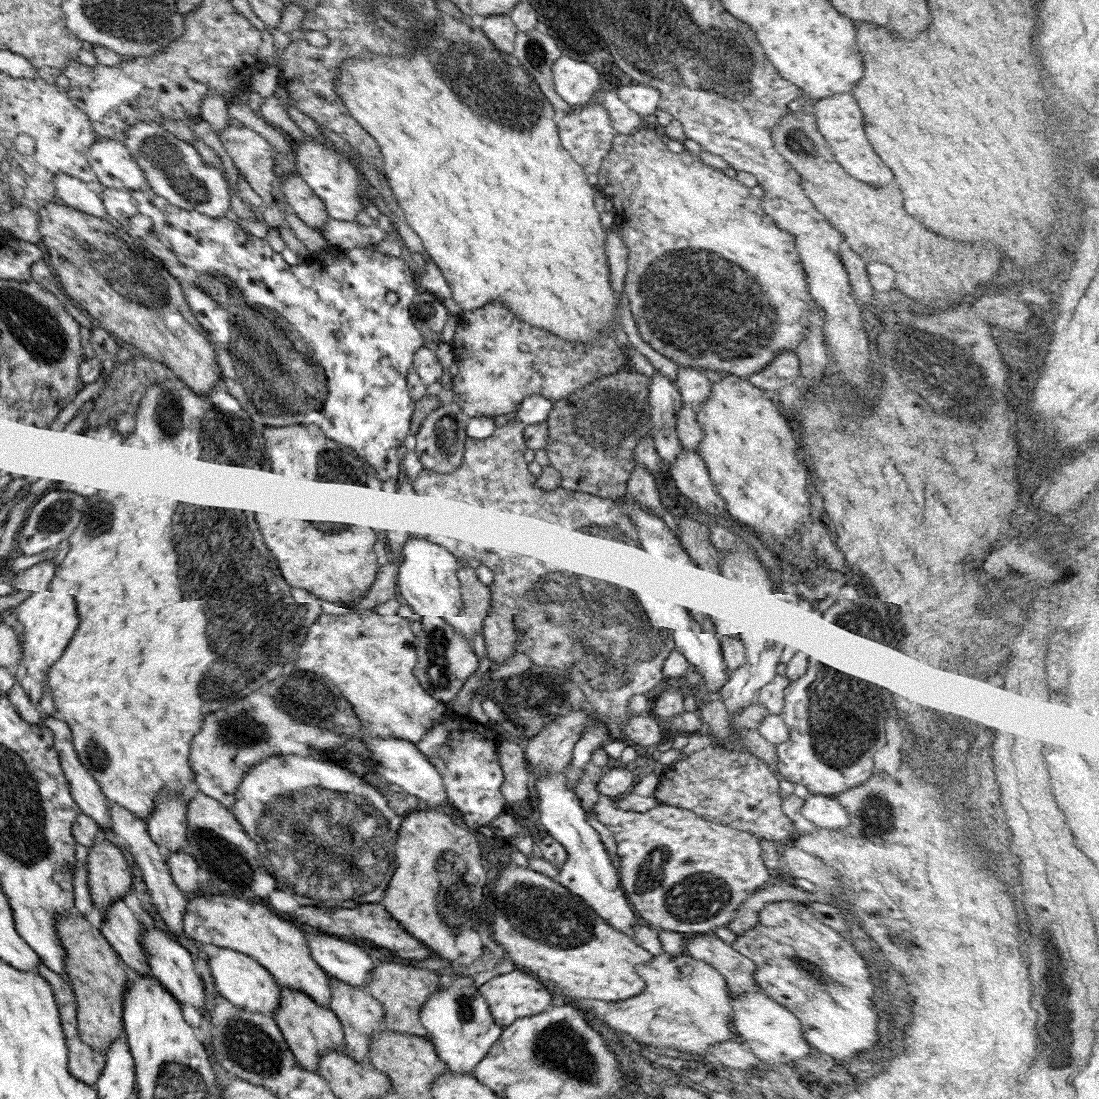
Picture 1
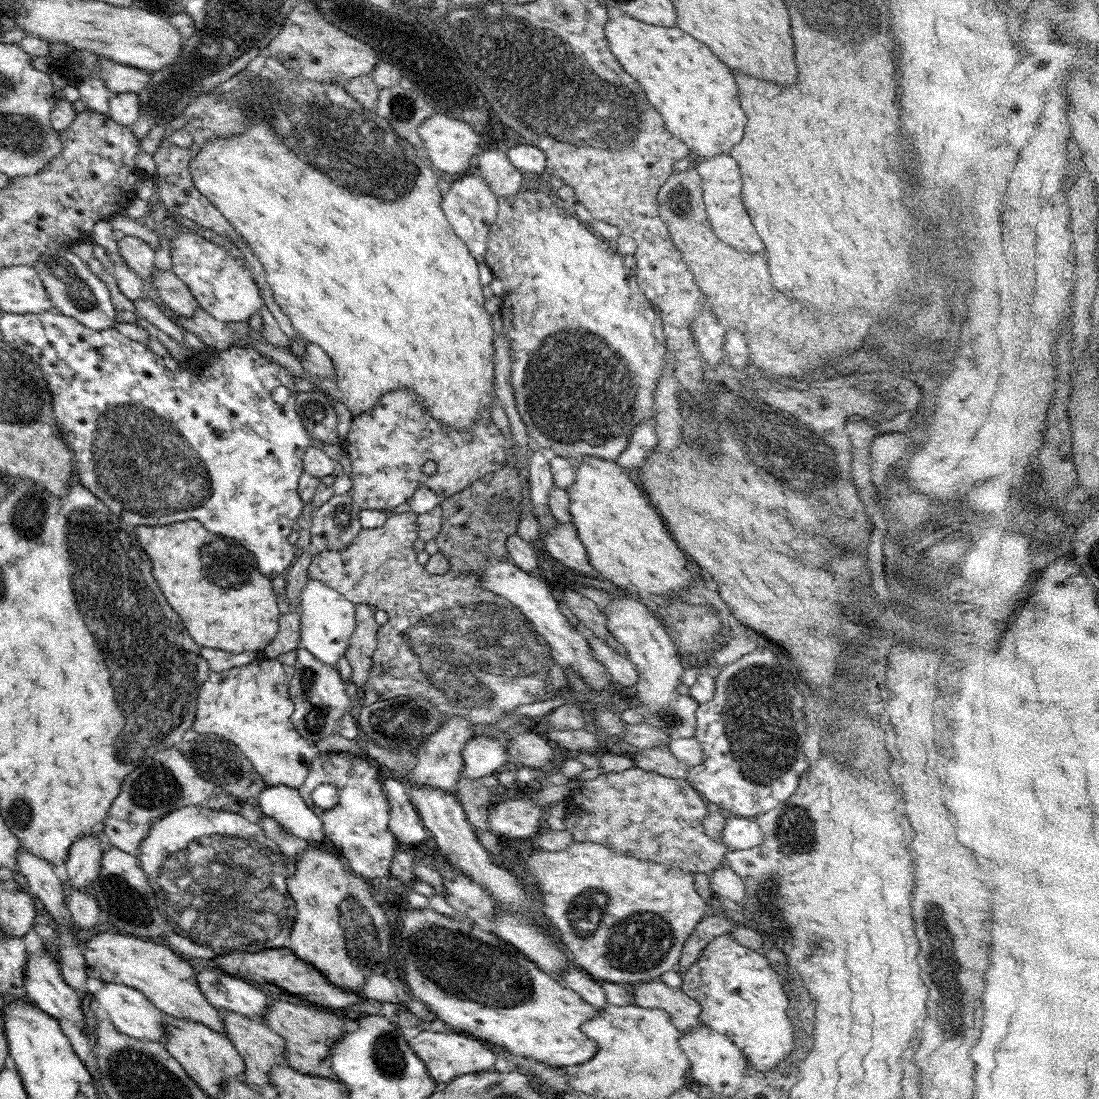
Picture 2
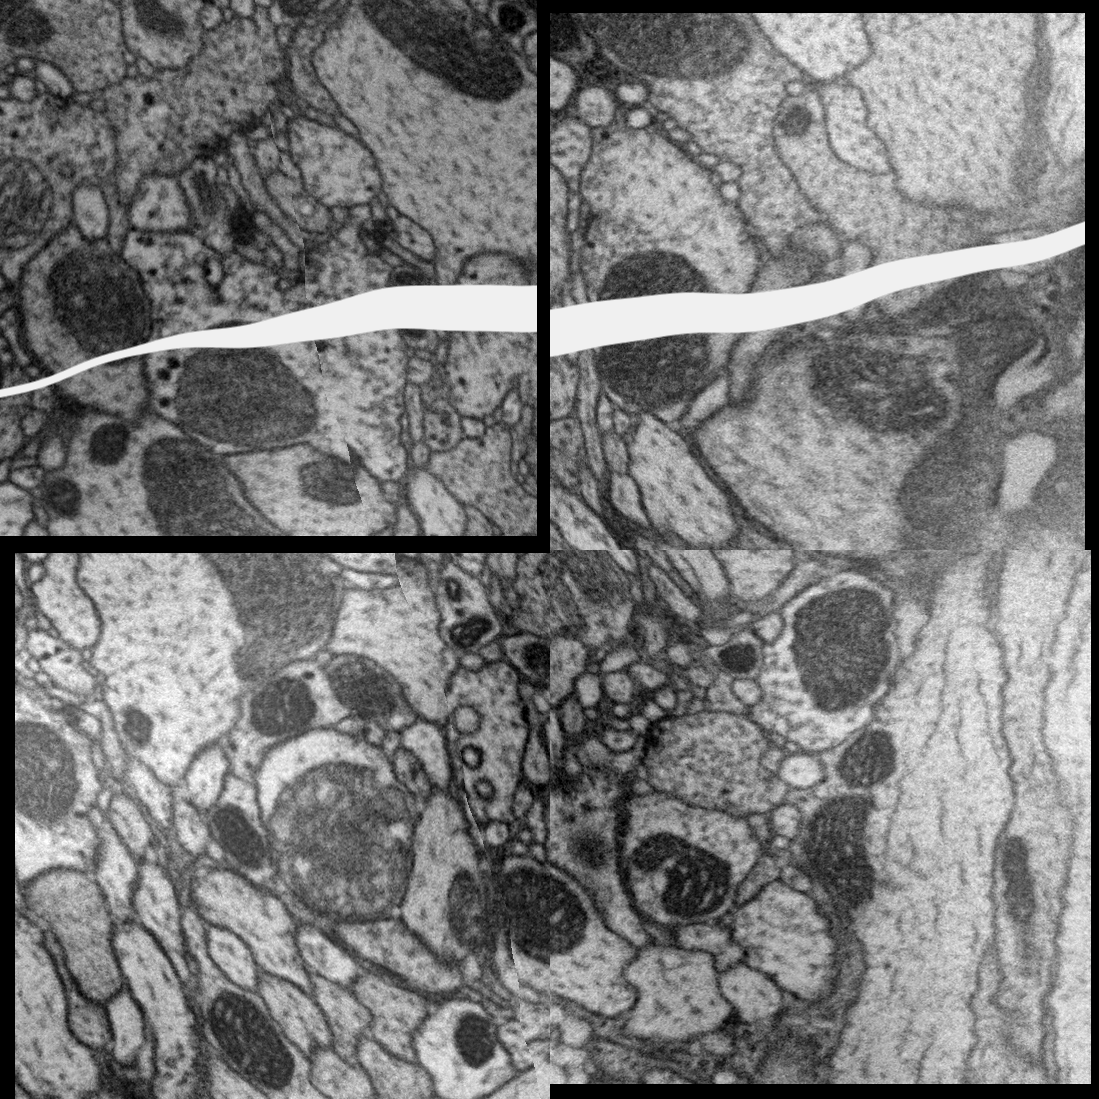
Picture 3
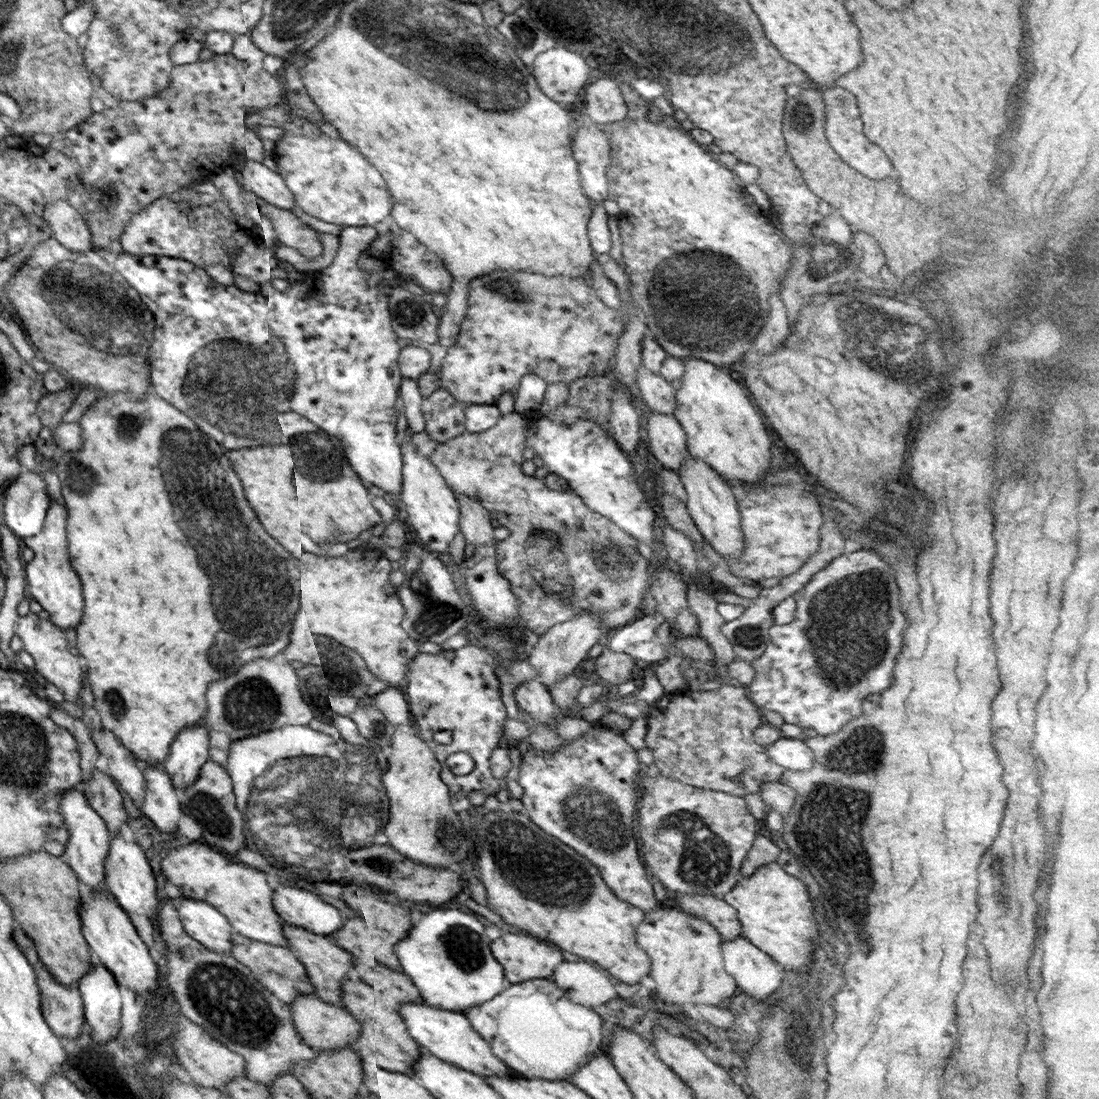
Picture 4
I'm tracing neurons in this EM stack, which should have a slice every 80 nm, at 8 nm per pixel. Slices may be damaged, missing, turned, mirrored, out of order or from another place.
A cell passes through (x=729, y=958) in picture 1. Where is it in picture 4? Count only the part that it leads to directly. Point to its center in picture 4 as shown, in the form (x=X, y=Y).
(x=725, y=918)

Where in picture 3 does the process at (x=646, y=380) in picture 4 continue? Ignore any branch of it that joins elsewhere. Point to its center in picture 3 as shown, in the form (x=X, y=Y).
(x=616, y=451)

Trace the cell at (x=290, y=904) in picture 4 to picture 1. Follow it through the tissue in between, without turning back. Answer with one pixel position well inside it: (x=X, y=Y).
(x=338, y=959)

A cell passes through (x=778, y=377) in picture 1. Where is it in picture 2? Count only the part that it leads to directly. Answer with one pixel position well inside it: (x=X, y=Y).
(x=642, y=441)

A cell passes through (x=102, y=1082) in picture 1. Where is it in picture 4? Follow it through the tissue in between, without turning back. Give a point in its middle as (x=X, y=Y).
(x=103, y=1007)

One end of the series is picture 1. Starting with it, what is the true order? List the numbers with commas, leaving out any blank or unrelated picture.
1, 2, 3, 4

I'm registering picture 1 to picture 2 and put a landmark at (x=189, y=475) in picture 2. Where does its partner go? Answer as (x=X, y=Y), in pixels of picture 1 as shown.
(x=305, y=378)

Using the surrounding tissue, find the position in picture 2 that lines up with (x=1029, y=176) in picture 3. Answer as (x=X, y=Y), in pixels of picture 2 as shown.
(x=898, y=257)

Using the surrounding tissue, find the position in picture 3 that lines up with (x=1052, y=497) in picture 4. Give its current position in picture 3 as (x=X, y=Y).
(x=1055, y=525)

